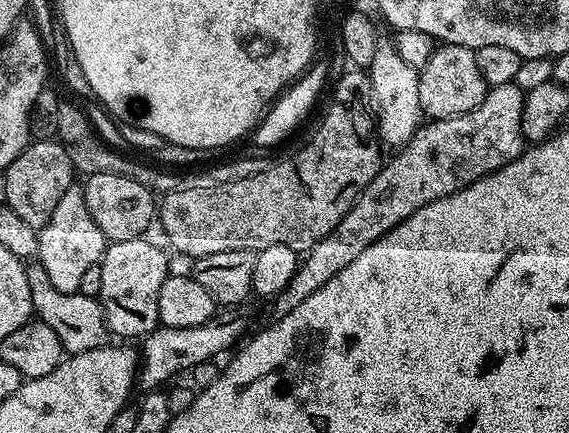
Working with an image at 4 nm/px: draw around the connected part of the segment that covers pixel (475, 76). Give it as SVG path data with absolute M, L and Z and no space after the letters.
M441 43L423 68L419 69L418 98L420 111L425 117L457 116L466 110L474 110L484 100L489 84L482 76L475 51L458 44Z

